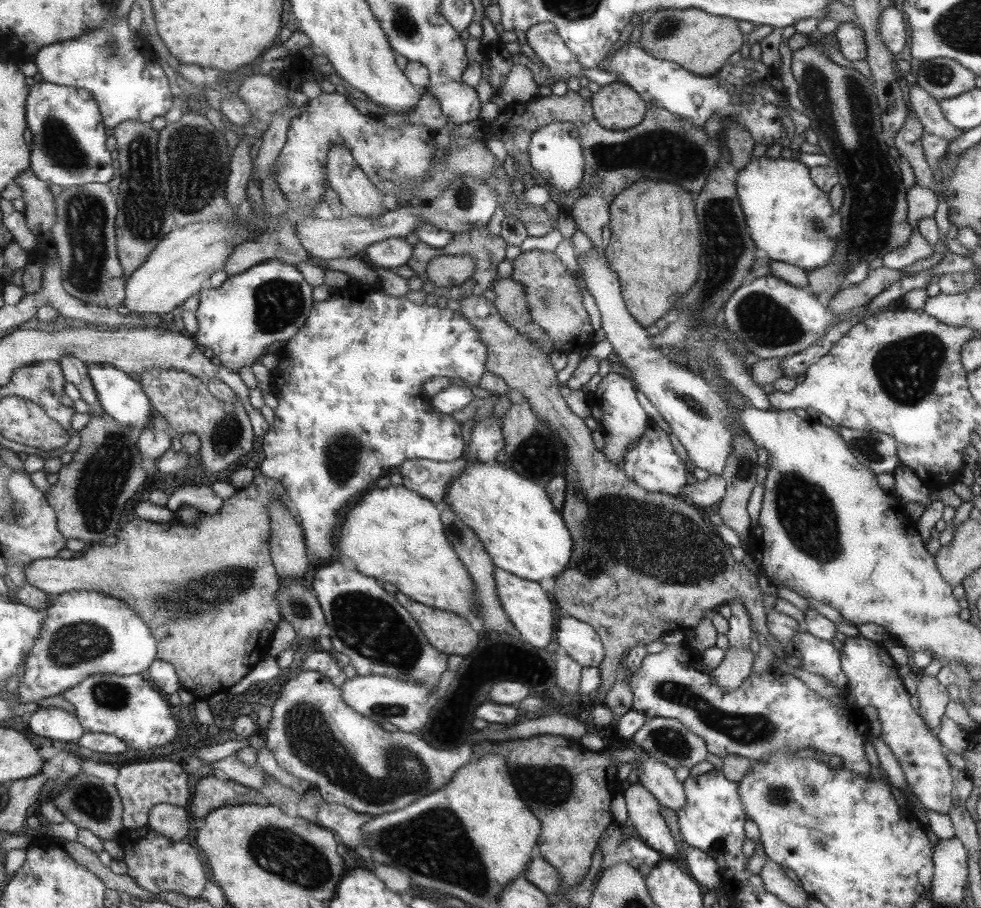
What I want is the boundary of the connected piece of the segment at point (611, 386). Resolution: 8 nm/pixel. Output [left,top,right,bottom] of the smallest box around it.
[591,372,647,463]

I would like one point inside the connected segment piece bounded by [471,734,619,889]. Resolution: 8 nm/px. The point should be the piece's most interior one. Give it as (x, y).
(561, 782)

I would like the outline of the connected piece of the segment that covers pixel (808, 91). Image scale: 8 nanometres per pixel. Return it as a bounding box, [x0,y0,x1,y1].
[791,43,911,298]

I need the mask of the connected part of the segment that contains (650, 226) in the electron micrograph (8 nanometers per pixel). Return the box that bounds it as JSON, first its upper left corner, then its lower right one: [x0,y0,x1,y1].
[603,180,699,328]

